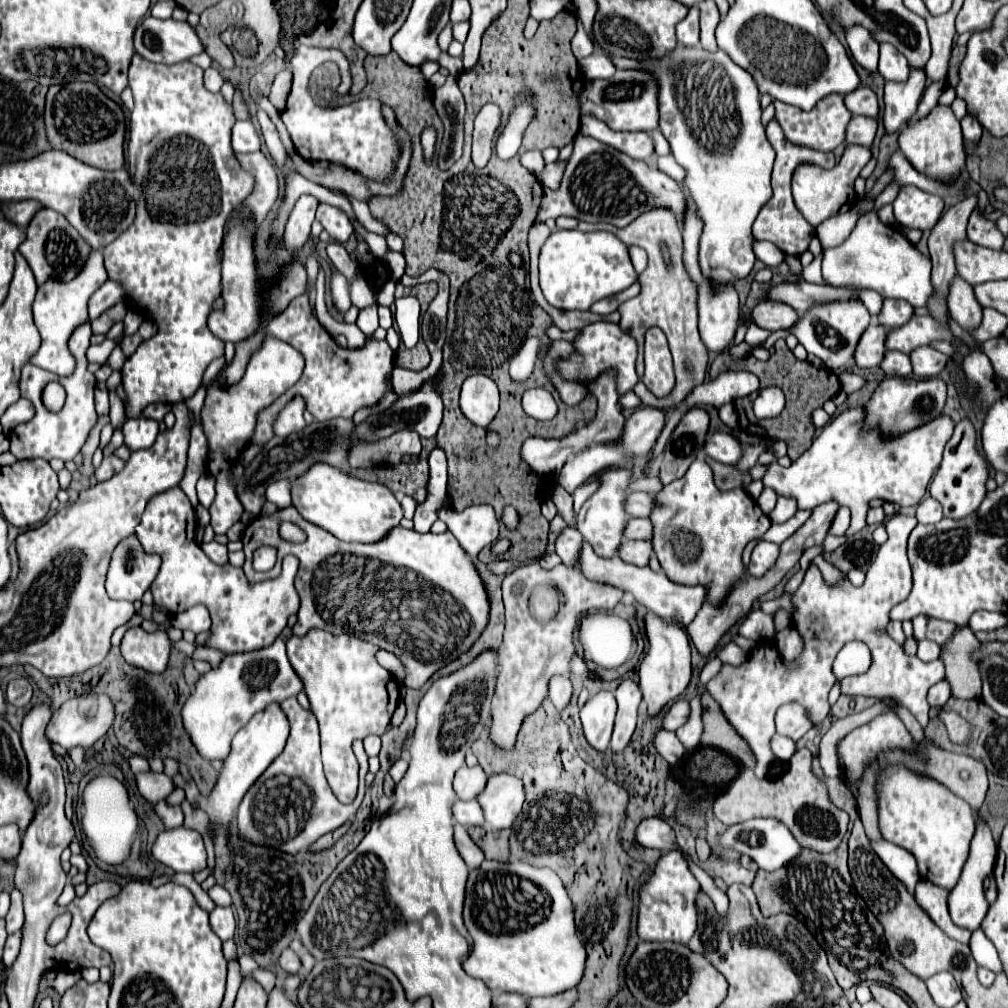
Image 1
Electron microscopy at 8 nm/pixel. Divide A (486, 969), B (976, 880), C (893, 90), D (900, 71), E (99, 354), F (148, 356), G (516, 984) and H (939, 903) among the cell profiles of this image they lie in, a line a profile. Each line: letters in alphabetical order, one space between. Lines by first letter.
A G
B
C
D
E
F
H

